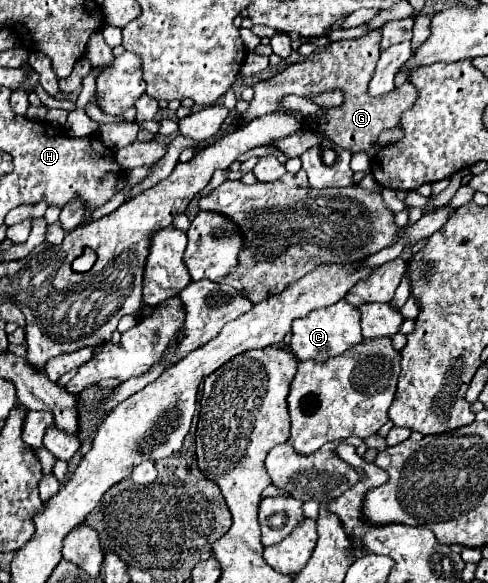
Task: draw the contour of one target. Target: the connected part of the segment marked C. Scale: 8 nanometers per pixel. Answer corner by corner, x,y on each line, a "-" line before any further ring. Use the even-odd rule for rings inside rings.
339,300
337,304
331,304
327,308
319,308
309,312
307,318
297,318
293,322
293,338
291,338
291,348
293,354
299,360
319,360
325,362
333,356
343,354
345,350
349,350
353,344
361,342
361,326
359,326
359,310
355,306
351,306
345,300

